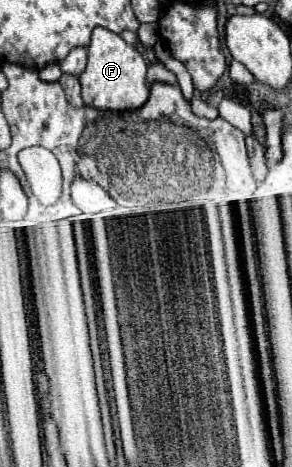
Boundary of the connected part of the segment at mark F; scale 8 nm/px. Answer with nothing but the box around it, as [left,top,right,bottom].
[80,27,150,111]

